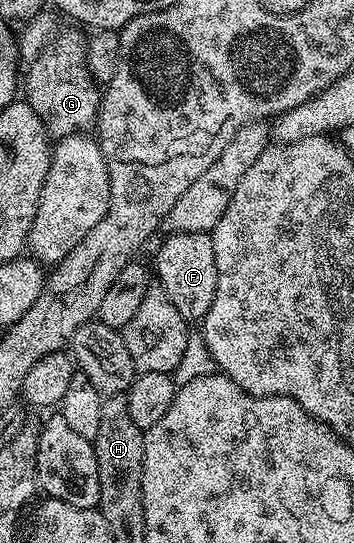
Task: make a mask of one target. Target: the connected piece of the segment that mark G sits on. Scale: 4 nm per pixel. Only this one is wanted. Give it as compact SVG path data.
M59 29L50 39L50 43L32 59L29 63L30 71L27 74L25 71L24 74L24 101L30 105L32 112L36 112L36 116L40 116L46 133L54 140L89 131L97 123L98 109L102 107L102 90L86 67L88 38L85 33L81 34L83 33L81 29L78 30Z

